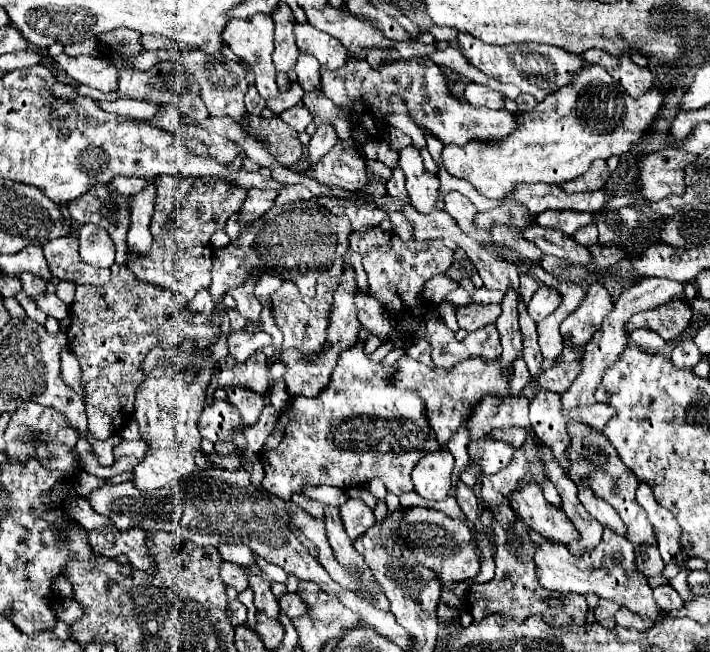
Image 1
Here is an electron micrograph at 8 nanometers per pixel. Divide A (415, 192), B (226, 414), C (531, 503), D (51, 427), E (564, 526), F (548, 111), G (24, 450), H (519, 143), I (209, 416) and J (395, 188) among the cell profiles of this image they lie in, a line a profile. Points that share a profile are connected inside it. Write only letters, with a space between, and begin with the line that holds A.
A
B I
C E
D G
F H
J

